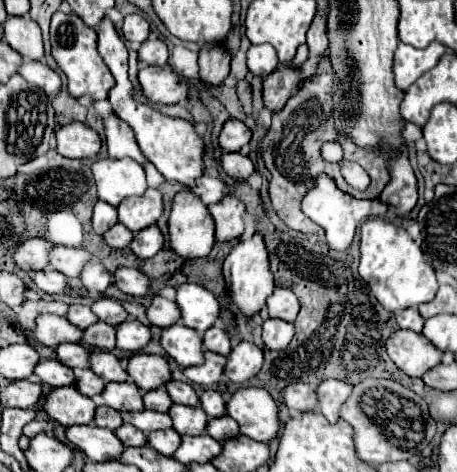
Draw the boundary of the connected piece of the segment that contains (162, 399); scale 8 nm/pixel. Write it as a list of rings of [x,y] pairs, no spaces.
[[[165,386],[147,392],[143,396],[143,402],[145,402],[145,408],[155,410],[155,412],[167,412],[171,408],[171,404],[173,404],[173,400],[169,400],[169,394],[165,392]]]

